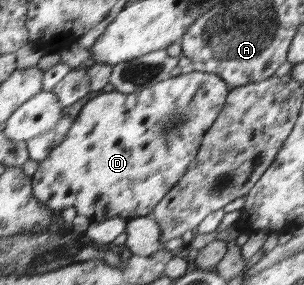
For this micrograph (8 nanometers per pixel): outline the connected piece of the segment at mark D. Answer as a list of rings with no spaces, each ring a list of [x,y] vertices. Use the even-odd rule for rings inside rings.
[[[195,70],[187,74],[167,78],[167,80],[158,82],[153,86],[144,86],[141,90],[131,94],[125,94],[123,91],[114,89],[113,91],[104,92],[103,94],[99,94],[99,96],[95,96],[95,98],[89,100],[89,102],[82,107],[80,114],[72,123],[63,142],[61,142],[57,148],[53,148],[50,152],[50,156],[47,156],[43,162],[39,163],[39,169],[32,177],[33,195],[35,195],[43,205],[47,205],[47,207],[53,211],[60,212],[66,208],[76,208],[76,214],[87,216],[89,222],[91,222],[95,229],[103,220],[107,220],[108,218],[121,217],[127,218],[130,221],[131,219],[148,215],[155,208],[155,205],[159,203],[161,198],[163,198],[165,194],[171,190],[171,187],[177,184],[179,179],[187,172],[189,164],[192,164],[192,160],[195,158],[201,146],[205,132],[207,132],[207,130],[211,128],[211,124],[217,120],[219,112],[221,112],[223,105],[225,105],[227,94],[229,94],[227,82],[219,77],[219,75]]]

